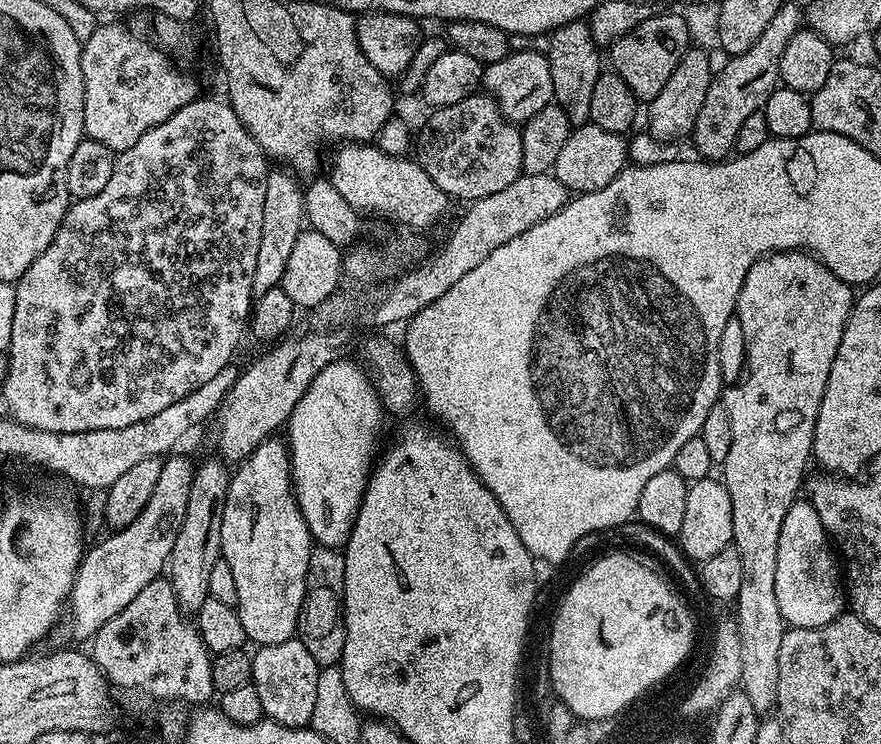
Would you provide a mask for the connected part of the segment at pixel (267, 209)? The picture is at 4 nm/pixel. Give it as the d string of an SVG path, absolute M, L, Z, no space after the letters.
M284 166L273 167L266 178L266 202L262 202L262 239L258 242L258 259L254 265L253 297L266 294L266 290L274 290L283 285L286 262L290 262L290 253L294 251L298 242L298 234L305 231L305 189L299 182L301 183Z

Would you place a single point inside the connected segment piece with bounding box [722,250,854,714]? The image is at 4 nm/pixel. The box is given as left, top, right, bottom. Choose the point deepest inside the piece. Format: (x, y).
(792, 309)

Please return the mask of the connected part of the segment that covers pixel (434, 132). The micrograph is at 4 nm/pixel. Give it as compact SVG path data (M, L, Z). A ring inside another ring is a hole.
M477 94L471 96L470 98L463 99L462 102L456 102L453 106L440 107L437 109L433 109L429 113L430 118L425 122L419 136L417 133L416 143L414 146L414 150L418 152L416 154L417 163L420 165L420 168L426 170L427 176L430 178L432 182L439 189L442 189L444 193L446 193L451 199L456 200L456 198L460 198L462 200L466 200L465 202L473 202L482 197L486 197L490 194L494 194L494 192L500 192L500 190L504 190L506 186L510 186L512 182L516 181L517 178L521 176L523 173L523 168L521 166L522 160L522 144L521 144L521 136L519 129L512 125L500 112L500 107L496 104L496 101L487 94Z

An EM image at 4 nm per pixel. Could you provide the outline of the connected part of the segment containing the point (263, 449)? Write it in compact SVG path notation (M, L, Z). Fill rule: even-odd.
M269 438L260 443L249 454L248 459L231 473L226 494L226 506L222 514L221 557L230 566L238 589L235 609L242 618L242 630L246 630L253 645L277 644L293 639L297 635L299 610L303 606L306 590L307 563L314 547L306 518L302 518L300 507L292 491L292 474L288 454L283 443Z

